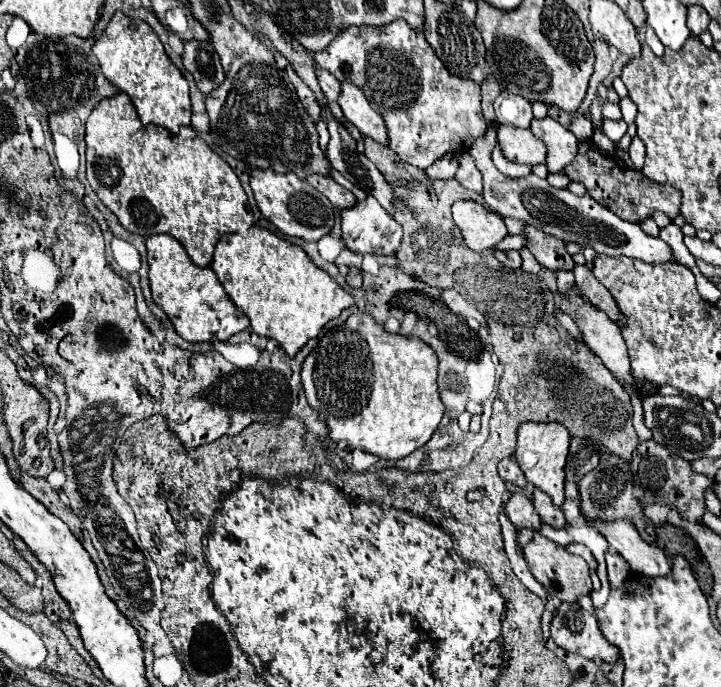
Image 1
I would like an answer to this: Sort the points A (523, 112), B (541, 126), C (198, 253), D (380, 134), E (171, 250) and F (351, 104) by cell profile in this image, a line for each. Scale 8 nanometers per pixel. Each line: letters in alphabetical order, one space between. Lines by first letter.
A
B
C
D F
E

